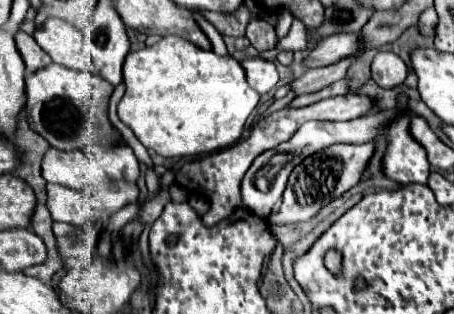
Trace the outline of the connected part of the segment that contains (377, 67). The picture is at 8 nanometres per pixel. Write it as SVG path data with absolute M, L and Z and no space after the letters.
M378 52L372 64L372 80L382 88L394 88L404 82L408 66L394 52Z

